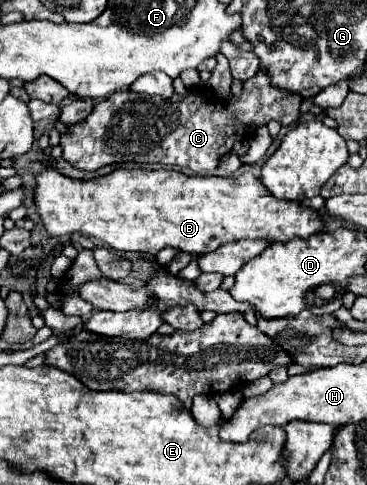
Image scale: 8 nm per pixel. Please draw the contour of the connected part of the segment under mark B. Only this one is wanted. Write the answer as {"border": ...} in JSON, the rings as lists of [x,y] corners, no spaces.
{"border":[[[118,168],[108,176],[94,180],[72,180],[58,170],[42,170],[36,176],[34,200],[44,222],[44,228],[52,236],[66,236],[80,232],[92,236],[112,250],[124,252],[148,252],[156,256],[162,248],[170,246],[188,254],[208,254],[218,246],[234,240],[268,240],[286,242],[292,238],[308,238],[322,232],[324,222],[318,212],[302,206],[300,202],[288,202],[274,198],[266,186],[250,172],[240,176],[186,176],[182,170],[126,170]]]}

